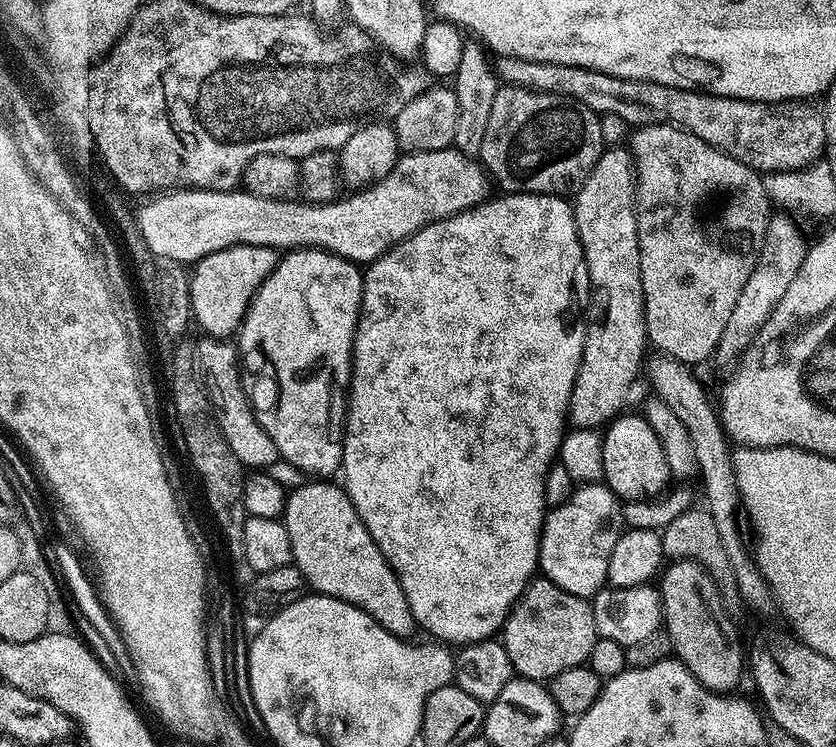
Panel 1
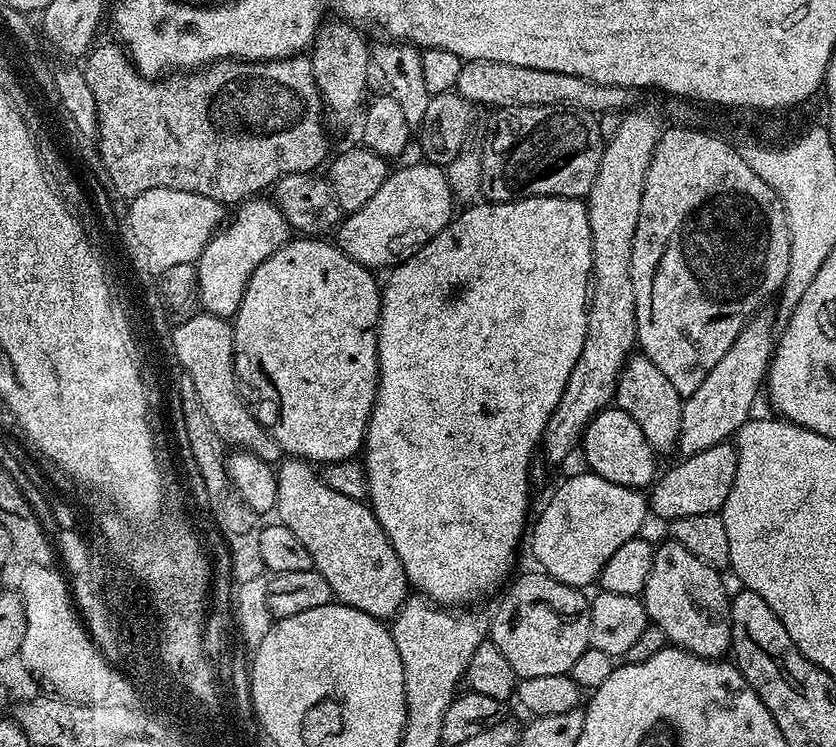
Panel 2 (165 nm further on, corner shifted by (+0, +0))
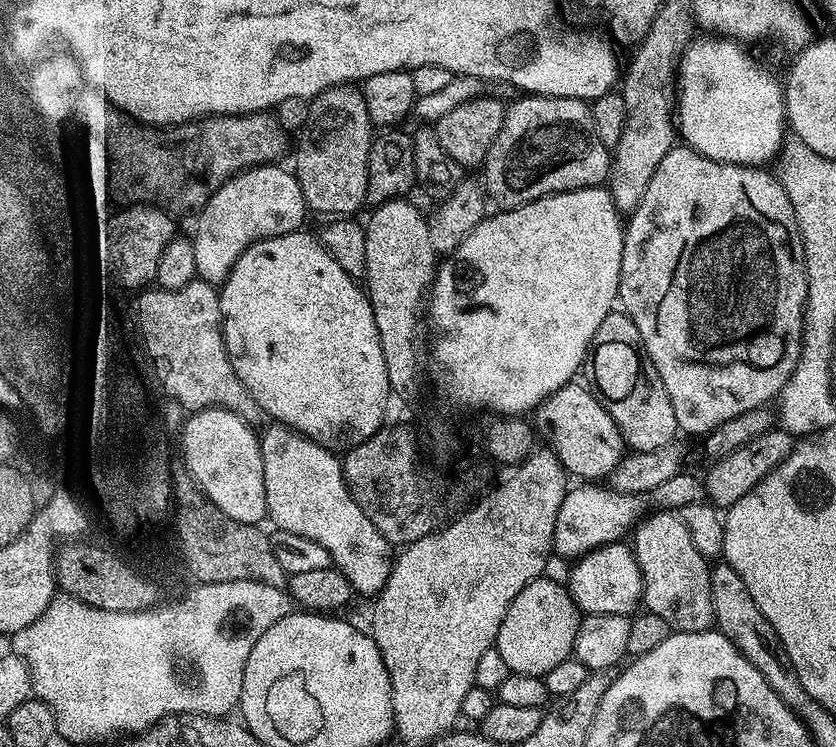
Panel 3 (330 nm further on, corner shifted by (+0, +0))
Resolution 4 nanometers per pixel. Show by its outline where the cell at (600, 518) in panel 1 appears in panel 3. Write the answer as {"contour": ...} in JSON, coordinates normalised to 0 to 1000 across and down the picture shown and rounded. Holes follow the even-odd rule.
{"contour":[[[815,629],[810,637],[801,640],[798,645],[792,645],[792,651],[787,651],[778,660],[768,659],[739,659],[731,651],[724,651],[718,645],[699,645],[693,649],[681,652],[677,667],[672,672],[672,677],[667,683],[667,699],[663,704],[663,720],[660,722],[660,732],[664,743],[684,744],[683,747],[693,747],[703,739],[709,739],[712,734],[719,734],[726,728],[734,728],[748,722],[746,718],[757,711],[761,703],[766,700],[768,692],[776,684],[775,669],[785,683],[812,683],[822,675],[835,675],[843,668],[844,653],[833,637],[827,637],[823,629]]]}

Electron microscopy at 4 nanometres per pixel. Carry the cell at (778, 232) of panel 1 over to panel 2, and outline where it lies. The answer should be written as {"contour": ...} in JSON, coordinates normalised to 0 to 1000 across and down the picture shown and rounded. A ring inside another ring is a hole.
{"contour":[[[906,420],[896,428],[895,435],[883,447],[883,452],[878,452],[878,463],[873,463],[873,469],[868,469],[864,485],[859,485],[859,490],[854,490],[854,495],[849,495],[849,501],[842,507],[840,517],[835,517],[835,522],[830,522],[827,530],[818,535],[816,576],[811,596],[811,605],[813,605],[815,612],[829,610],[849,597],[865,594],[872,586],[879,585],[880,577],[901,556],[900,539],[903,538],[908,525],[910,529],[925,470],[926,444],[923,450],[923,434],[914,424],[914,420]]]}

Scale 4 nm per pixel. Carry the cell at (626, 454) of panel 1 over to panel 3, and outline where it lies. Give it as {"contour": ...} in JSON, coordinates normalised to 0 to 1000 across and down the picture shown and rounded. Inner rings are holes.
{"contour":[[[693,511],[672,517],[646,539],[640,557],[640,566],[656,577],[654,593],[672,618],[675,631],[685,639],[695,637],[695,644],[718,645],[731,639],[749,609],[746,582],[707,518],[697,519]]]}

